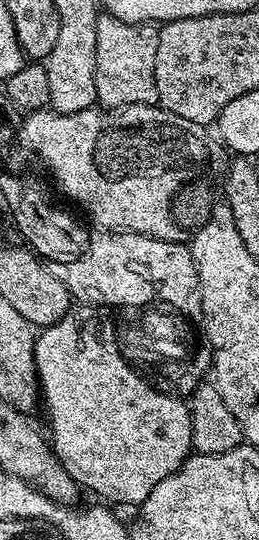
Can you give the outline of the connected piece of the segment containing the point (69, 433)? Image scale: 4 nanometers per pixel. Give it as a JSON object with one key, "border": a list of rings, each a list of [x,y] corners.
{"border":[[[90,305],[71,306],[69,313],[64,317],[60,317],[60,321],[56,321],[50,327],[41,328],[37,332],[34,341],[34,356],[36,357],[36,373],[38,374],[40,395],[44,400],[44,411],[46,407],[46,415],[50,418],[48,442],[53,447],[56,457],[64,465],[64,469],[68,469],[68,473],[77,481],[79,488],[86,490],[87,487],[92,494],[99,495],[102,498],[99,500],[110,505],[115,505],[114,503],[141,505],[148,497],[148,493],[152,493],[155,485],[160,481],[164,481],[164,477],[176,473],[176,469],[180,469],[182,462],[190,458],[192,454],[190,409],[185,398],[166,394],[165,391],[159,389],[151,380],[143,377],[127,363],[126,358],[122,356],[122,350],[118,347],[118,340],[113,326],[106,324],[105,327],[102,324],[101,317],[94,311],[97,310]]]}

